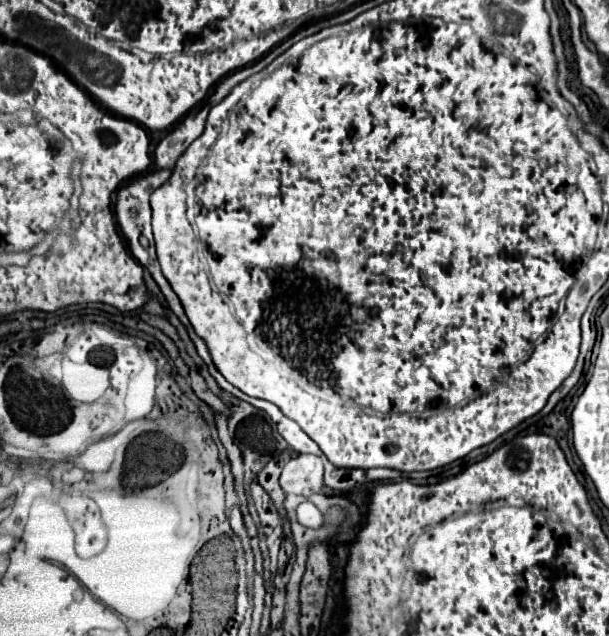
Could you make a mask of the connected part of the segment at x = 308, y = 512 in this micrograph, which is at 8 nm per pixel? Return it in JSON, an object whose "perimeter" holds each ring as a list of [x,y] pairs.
{"perimeter":[[[305,501],[305,503],[301,503],[301,505],[297,507],[297,521],[299,521],[303,527],[313,527],[313,529],[317,529],[325,519],[323,519],[323,515],[319,513],[319,509],[317,509],[313,503]]]}

